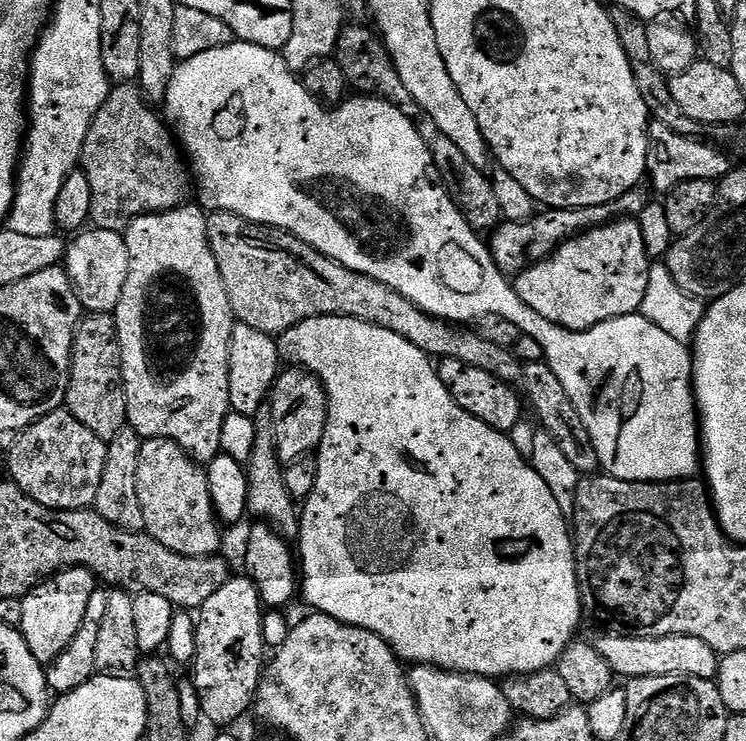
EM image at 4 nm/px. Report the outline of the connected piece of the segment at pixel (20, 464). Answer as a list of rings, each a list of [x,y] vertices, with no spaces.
[[[57,410],[36,420],[20,434],[15,444],[7,449],[8,472],[11,483],[23,490],[34,502],[47,508],[58,510],[91,509],[98,498],[98,485],[102,483],[102,470],[106,470],[106,454],[108,445],[105,440],[98,438],[94,430],[82,426],[78,418],[74,418],[67,410]]]

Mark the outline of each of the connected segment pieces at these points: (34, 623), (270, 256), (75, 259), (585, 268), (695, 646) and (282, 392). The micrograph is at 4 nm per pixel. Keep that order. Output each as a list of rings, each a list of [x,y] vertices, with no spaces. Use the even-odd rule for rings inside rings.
[[[68,568],[38,584],[33,592],[19,601],[20,623],[18,629],[24,636],[30,652],[43,666],[53,664],[60,654],[74,642],[82,622],[86,618],[86,610],[90,606],[90,598],[98,590],[98,578],[90,568]]]
[[[213,211],[208,216],[208,241],[230,298],[233,317],[241,324],[254,326],[254,330],[279,334],[316,316],[349,316],[406,338],[437,361],[466,362],[466,366],[478,366],[478,370],[486,370],[486,374],[494,374],[494,378],[513,386],[523,381],[524,364],[513,349],[490,342],[479,331],[471,332],[471,327],[431,316],[390,290],[390,286],[323,256],[280,228],[255,224],[233,212]]]
[[[93,227],[92,232],[84,230],[75,237],[76,240],[67,245],[66,248],[66,271],[72,284],[76,287],[76,293],[80,299],[81,309],[92,314],[115,313],[118,302],[122,298],[122,290],[126,287],[126,274],[130,274],[130,254],[126,250],[126,242],[123,235],[110,230],[102,230]]]
[[[621,218],[567,240],[541,264],[536,264],[515,277],[514,287],[522,302],[526,302],[530,310],[538,310],[542,318],[550,318],[550,322],[568,328],[571,332],[584,332],[607,320],[639,313],[642,298],[646,298],[649,267],[650,257],[639,219]]]
[[[616,634],[620,636],[595,637],[596,649],[610,662],[613,673],[617,677],[635,678],[637,676],[693,676],[703,680],[715,681],[720,674],[721,657],[702,638],[690,638],[689,636],[667,636],[666,638],[642,638],[641,636],[630,636],[627,634]]]
[[[296,366],[289,367],[277,376],[271,399],[278,409],[276,443],[281,461],[291,462],[315,453],[320,447],[328,421],[328,396],[317,376]]]

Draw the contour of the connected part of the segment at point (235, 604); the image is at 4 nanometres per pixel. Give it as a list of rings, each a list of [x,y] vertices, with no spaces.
[[[247,574],[241,576],[233,575],[226,582],[226,586],[222,586],[217,593],[212,594],[210,598],[206,598],[206,602],[198,609],[198,623],[196,627],[196,657],[194,659],[194,667],[196,666],[196,680],[194,679],[194,692],[198,697],[200,696],[200,708],[204,711],[204,716],[212,724],[232,724],[235,720],[240,720],[249,711],[253,711],[256,702],[256,691],[260,685],[261,675],[266,667],[266,645],[264,643],[264,617],[266,615],[266,608],[261,603],[260,592],[256,588],[255,581]]]

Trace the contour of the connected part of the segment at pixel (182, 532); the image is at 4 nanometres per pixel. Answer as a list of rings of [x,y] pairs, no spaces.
[[[145,439],[141,443],[138,454],[138,503],[142,506],[144,532],[158,542],[162,542],[166,550],[174,550],[183,556],[214,556],[221,551],[222,524],[212,504],[208,473],[174,441]]]

